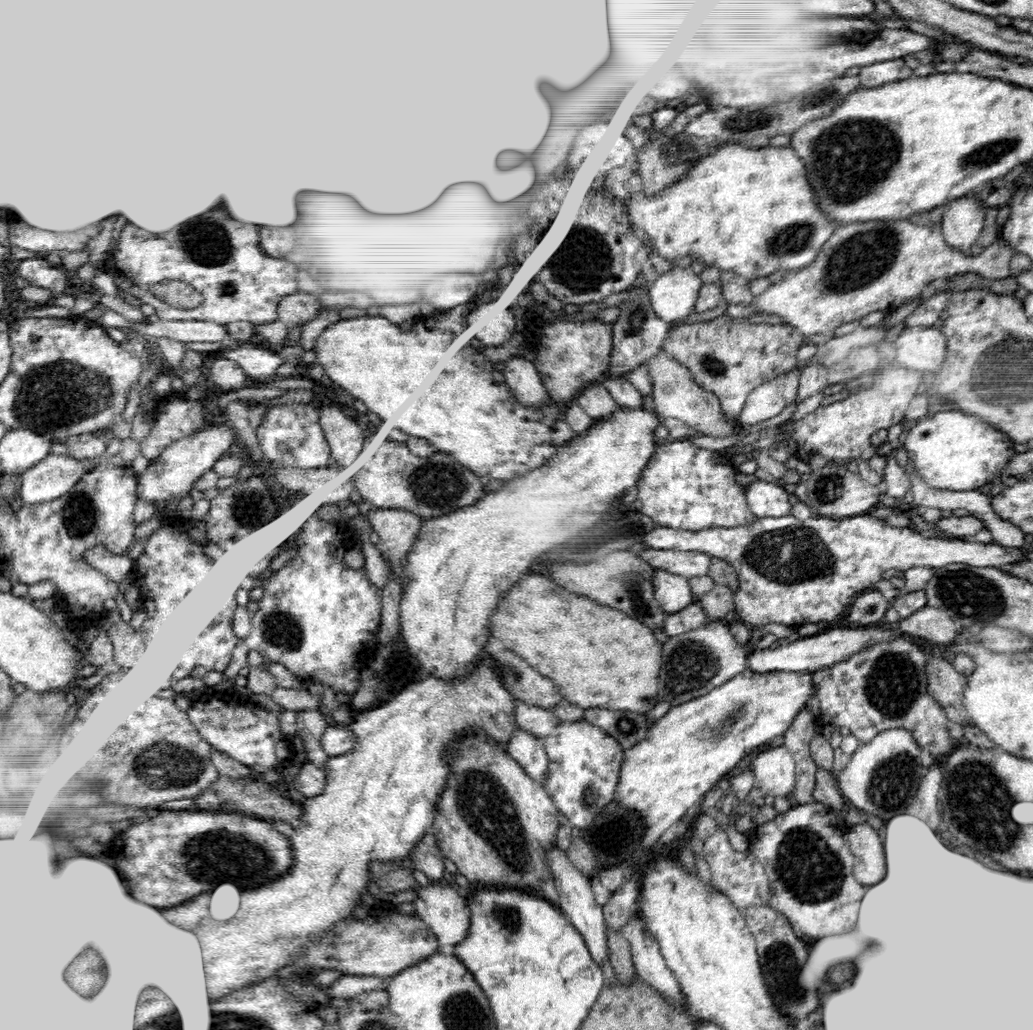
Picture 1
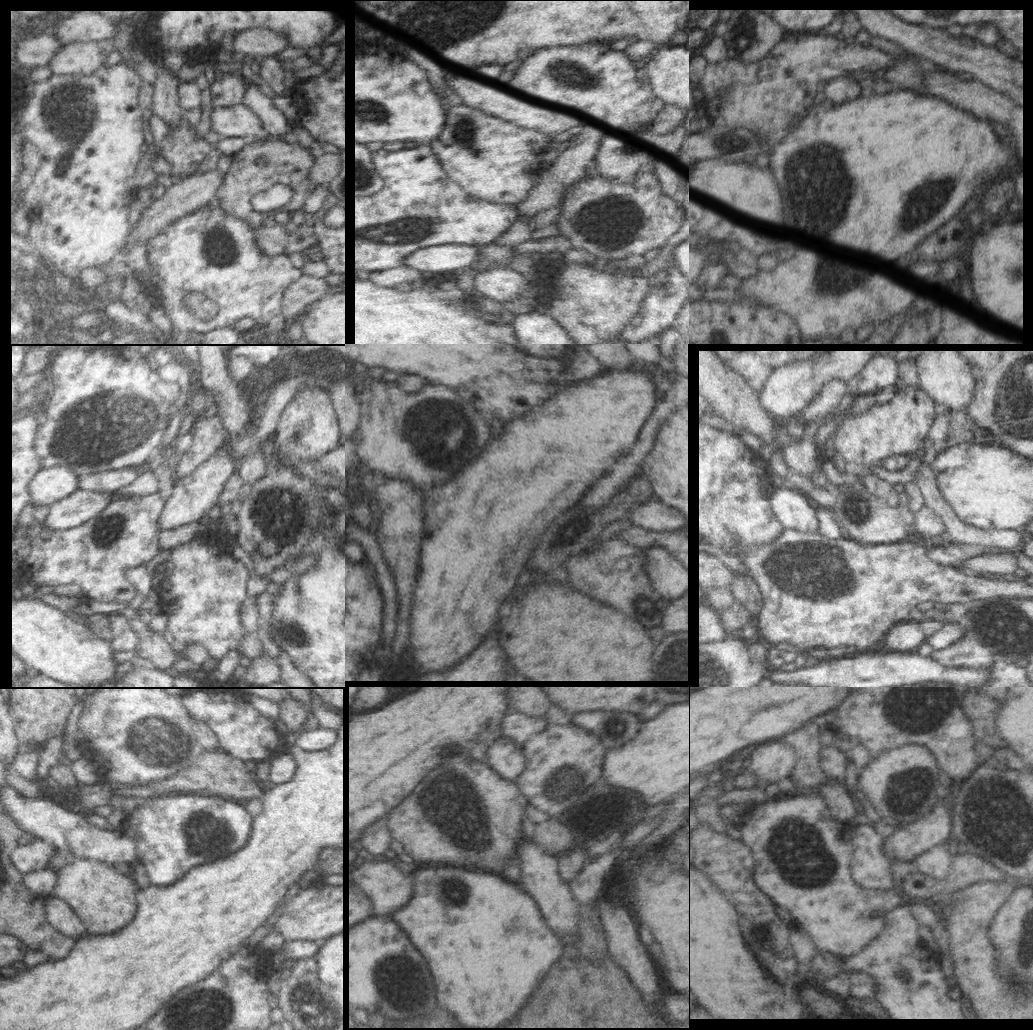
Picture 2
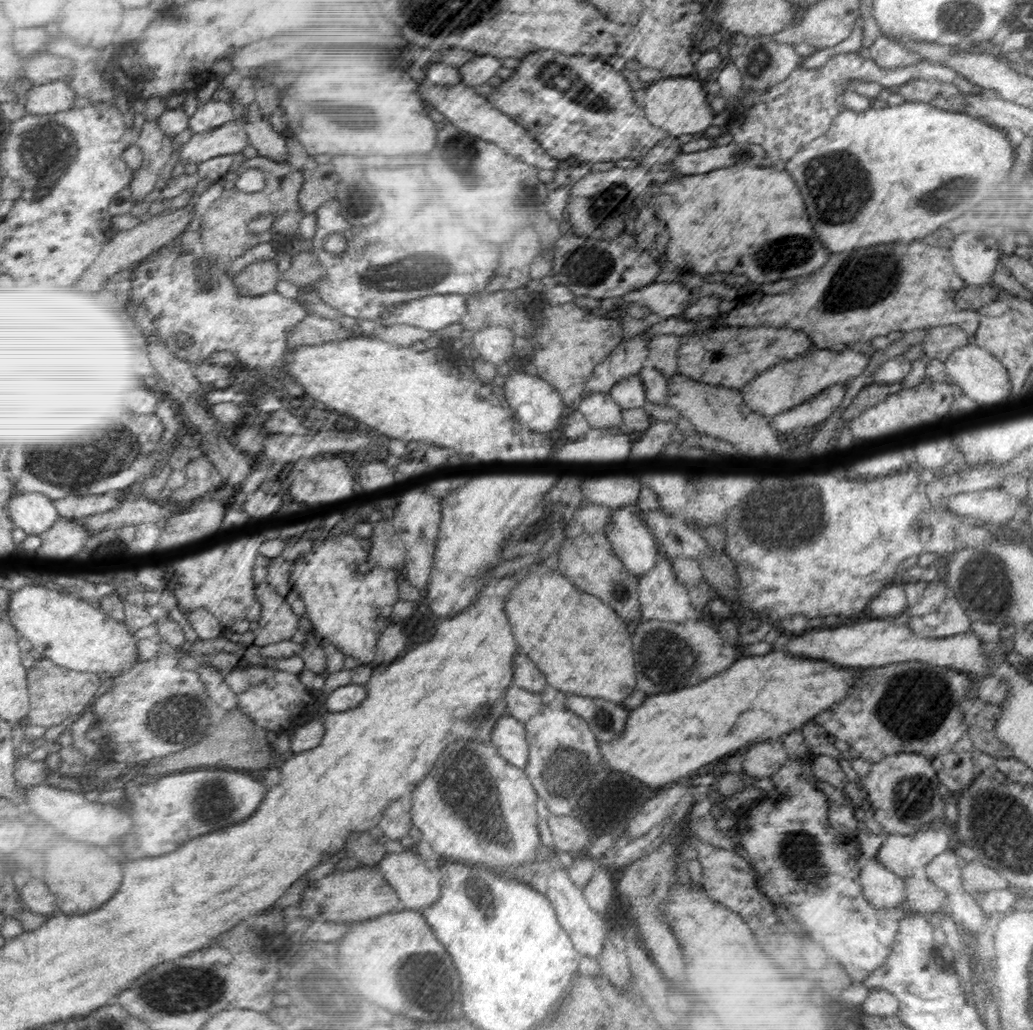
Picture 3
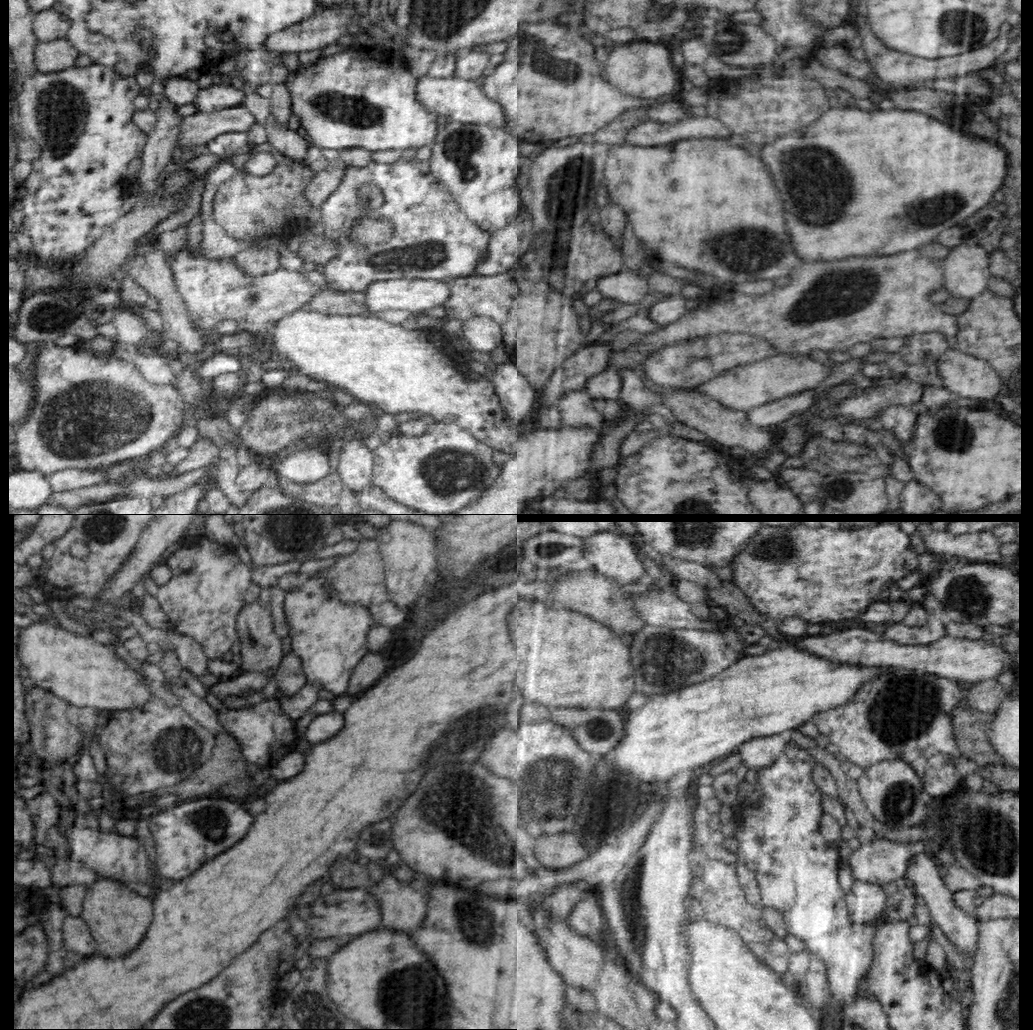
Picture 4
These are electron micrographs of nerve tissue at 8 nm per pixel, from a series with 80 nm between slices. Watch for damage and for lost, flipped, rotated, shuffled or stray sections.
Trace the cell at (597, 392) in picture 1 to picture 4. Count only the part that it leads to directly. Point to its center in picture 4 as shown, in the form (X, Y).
(578, 410)

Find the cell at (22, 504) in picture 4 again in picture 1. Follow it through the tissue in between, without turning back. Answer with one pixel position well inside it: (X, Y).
(20, 450)

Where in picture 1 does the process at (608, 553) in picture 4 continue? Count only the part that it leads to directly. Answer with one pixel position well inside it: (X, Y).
(674, 593)

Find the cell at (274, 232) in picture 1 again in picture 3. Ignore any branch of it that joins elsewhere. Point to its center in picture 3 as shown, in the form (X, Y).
(261, 277)

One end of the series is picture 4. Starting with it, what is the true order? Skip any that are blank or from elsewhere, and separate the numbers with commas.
4, 3, 2, 1

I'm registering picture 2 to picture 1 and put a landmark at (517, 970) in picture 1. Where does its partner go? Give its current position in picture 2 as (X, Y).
(456, 930)

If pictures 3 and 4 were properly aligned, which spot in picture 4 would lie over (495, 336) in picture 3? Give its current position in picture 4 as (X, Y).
(485, 320)

